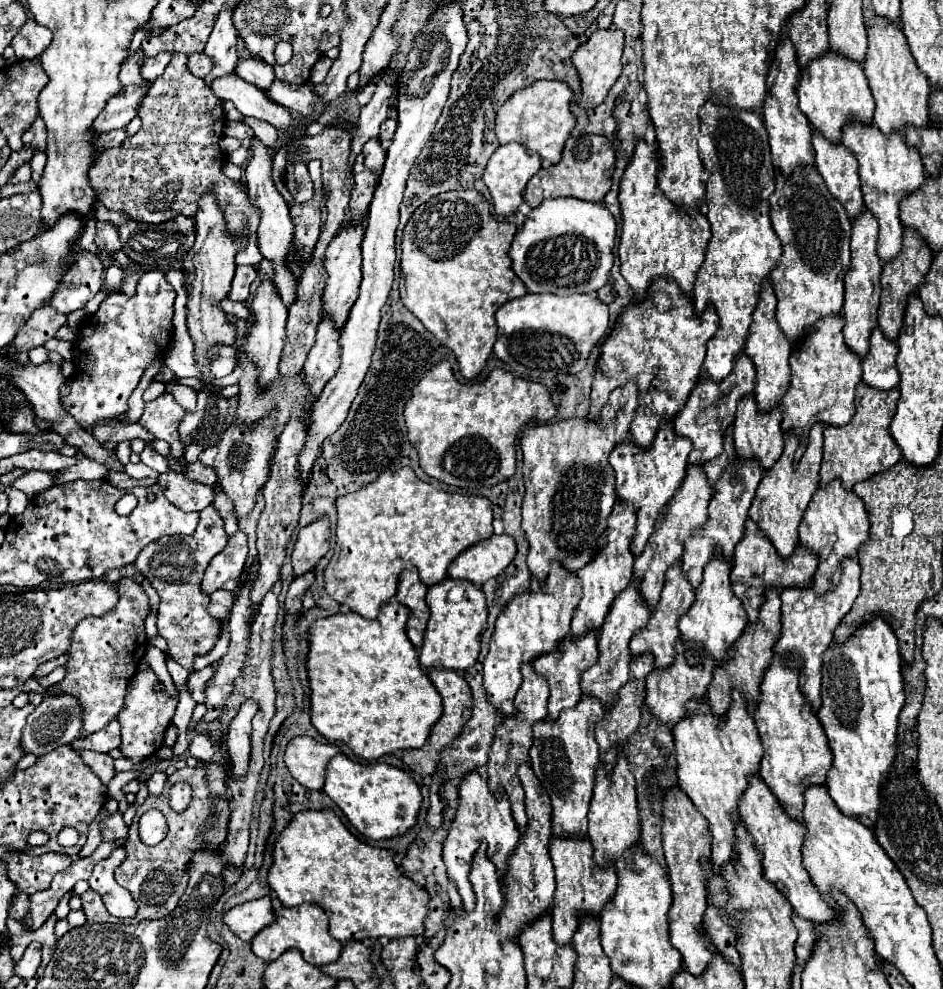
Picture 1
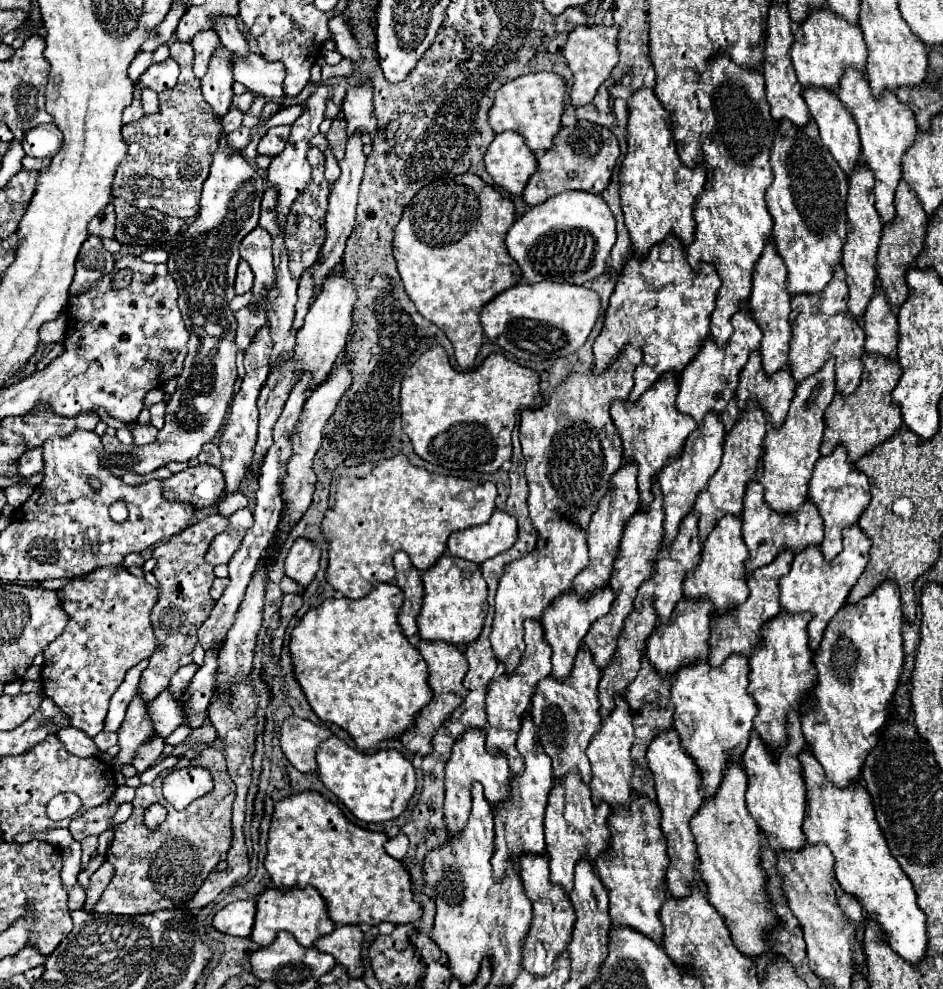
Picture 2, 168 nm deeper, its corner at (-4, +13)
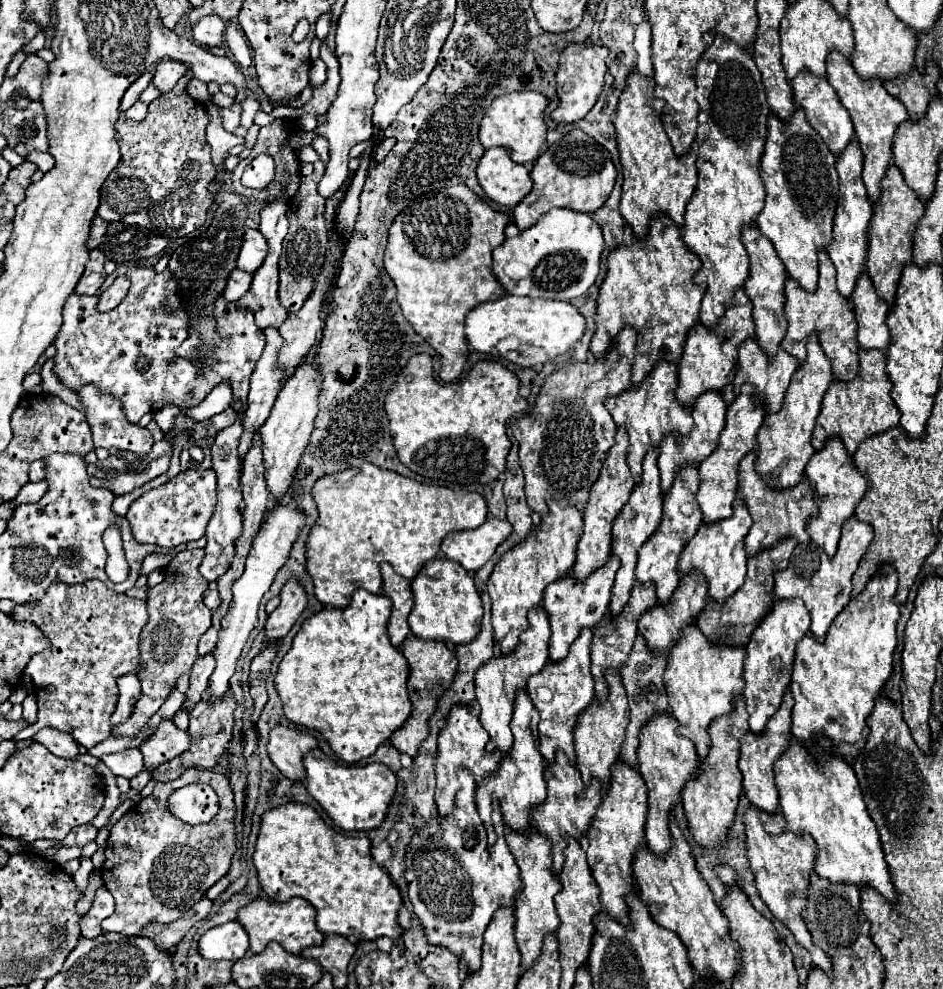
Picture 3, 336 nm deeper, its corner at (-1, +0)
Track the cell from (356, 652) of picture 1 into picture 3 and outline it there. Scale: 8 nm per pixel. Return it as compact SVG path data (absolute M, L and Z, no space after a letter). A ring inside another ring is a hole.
M357 589L347 609L323 609L303 621L275 677L275 687L287 719L299 727L319 731L329 741L331 749L347 763L357 763L375 753L377 747L411 717L411 701L407 693L409 665L403 653L389 641L389 613L389 597Z

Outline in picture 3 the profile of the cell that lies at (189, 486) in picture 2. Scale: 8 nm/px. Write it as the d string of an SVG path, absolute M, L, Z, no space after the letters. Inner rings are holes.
M195 469L179 473L167 485L143 493L125 515L131 531L141 543L155 543L163 549L195 541L205 535L209 517L217 503L217 481L213 469Z

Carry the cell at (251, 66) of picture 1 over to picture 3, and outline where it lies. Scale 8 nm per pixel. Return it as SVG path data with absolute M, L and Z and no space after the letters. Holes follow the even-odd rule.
M207 15L193 27L191 33L193 33L193 39L201 45L221 47L225 37L225 23L217 15Z

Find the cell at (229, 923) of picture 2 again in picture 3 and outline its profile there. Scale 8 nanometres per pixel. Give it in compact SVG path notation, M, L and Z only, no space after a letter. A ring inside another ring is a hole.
M239 921L217 925L205 931L199 939L199 953L207 959L239 961L249 949L247 931Z

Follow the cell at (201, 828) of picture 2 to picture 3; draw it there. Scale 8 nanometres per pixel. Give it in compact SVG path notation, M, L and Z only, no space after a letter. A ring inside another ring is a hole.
M191 767L175 781L157 783L149 797L141 799L129 813L125 813L113 825L111 835L107 839L101 877L103 877L105 889L115 899L115 911L111 917L103 921L101 925L103 931L115 931L115 933L123 933L131 937L131 935L139 935L141 929L149 923L171 923L179 919L189 907L193 907L201 897L205 897L211 885L215 885L223 875L227 875L233 855L235 855L235 803L233 803L233 791L229 787L227 775ZM187 783L207 783L215 789L219 797L219 813L205 825L183 823L177 817L173 817L167 809L169 793Z

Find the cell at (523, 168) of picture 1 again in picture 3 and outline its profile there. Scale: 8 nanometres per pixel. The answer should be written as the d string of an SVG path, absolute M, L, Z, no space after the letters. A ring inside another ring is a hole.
M501 147L485 151L477 165L477 179L487 197L505 207L515 207L533 187L525 165L511 161Z

